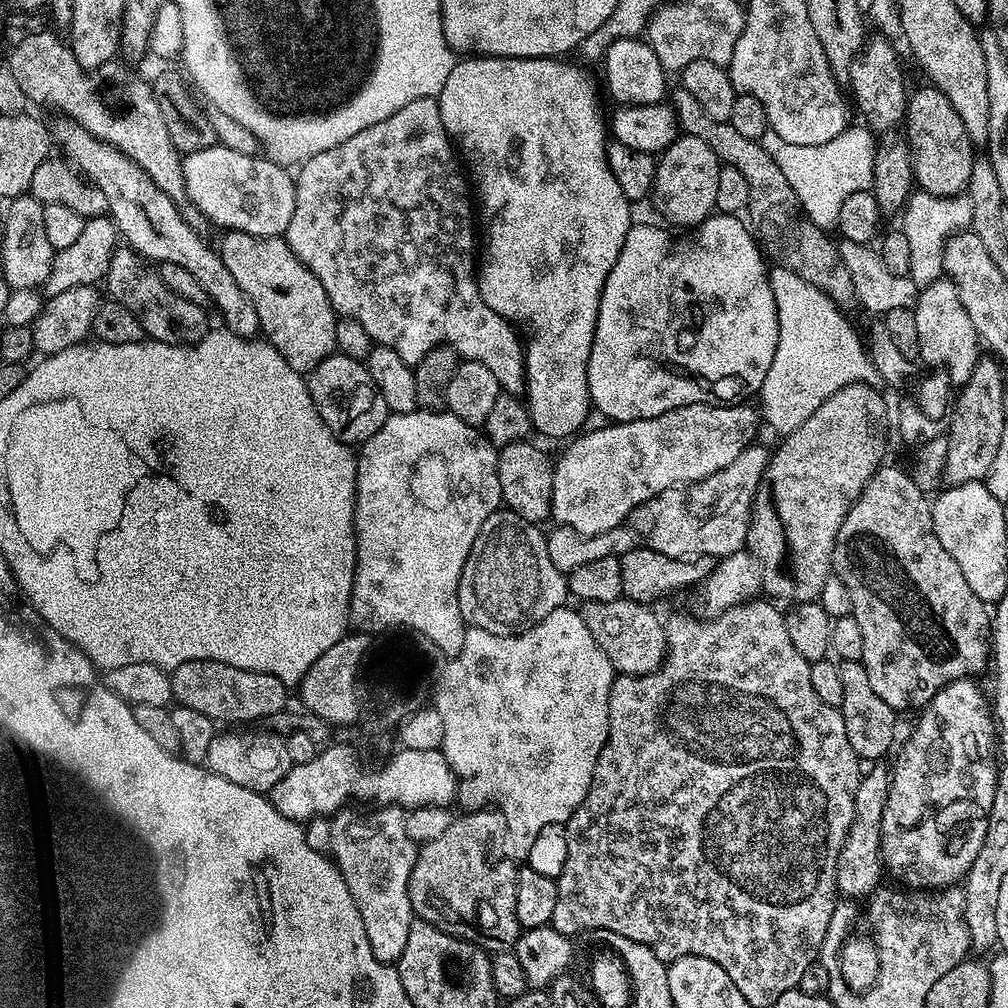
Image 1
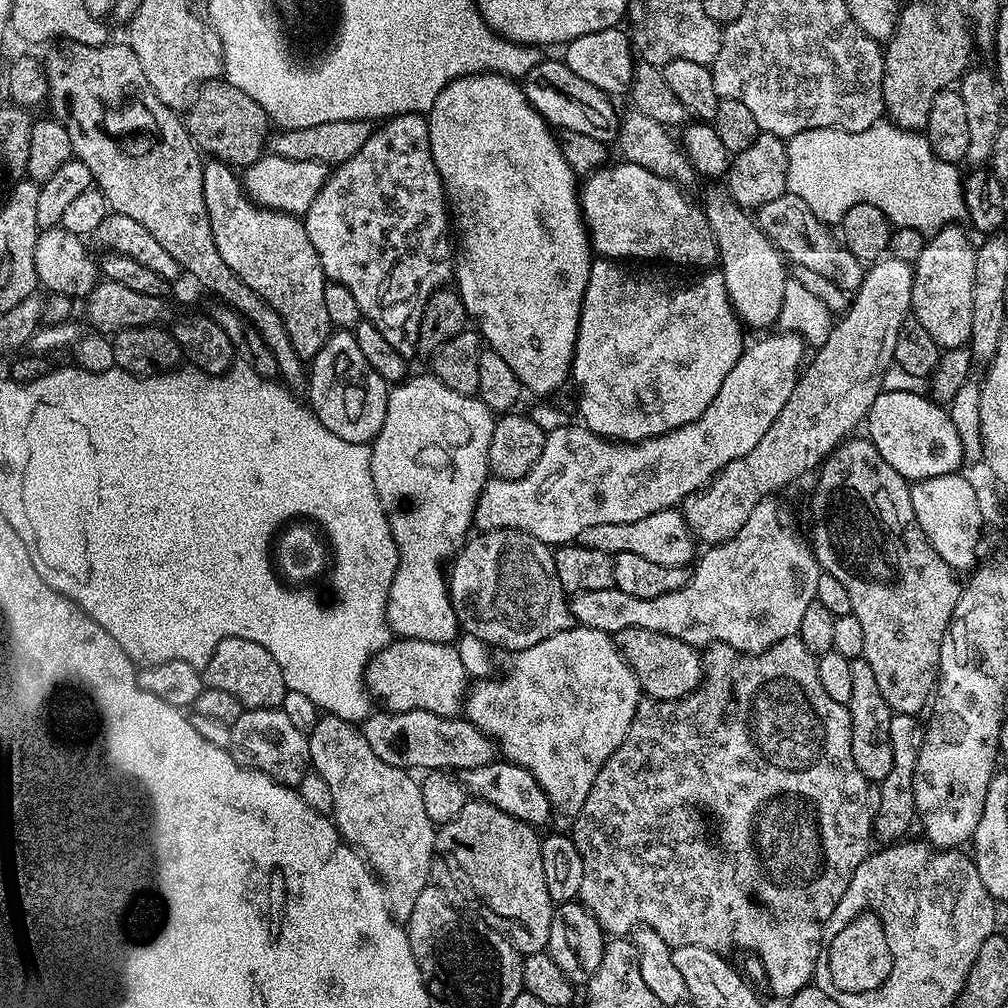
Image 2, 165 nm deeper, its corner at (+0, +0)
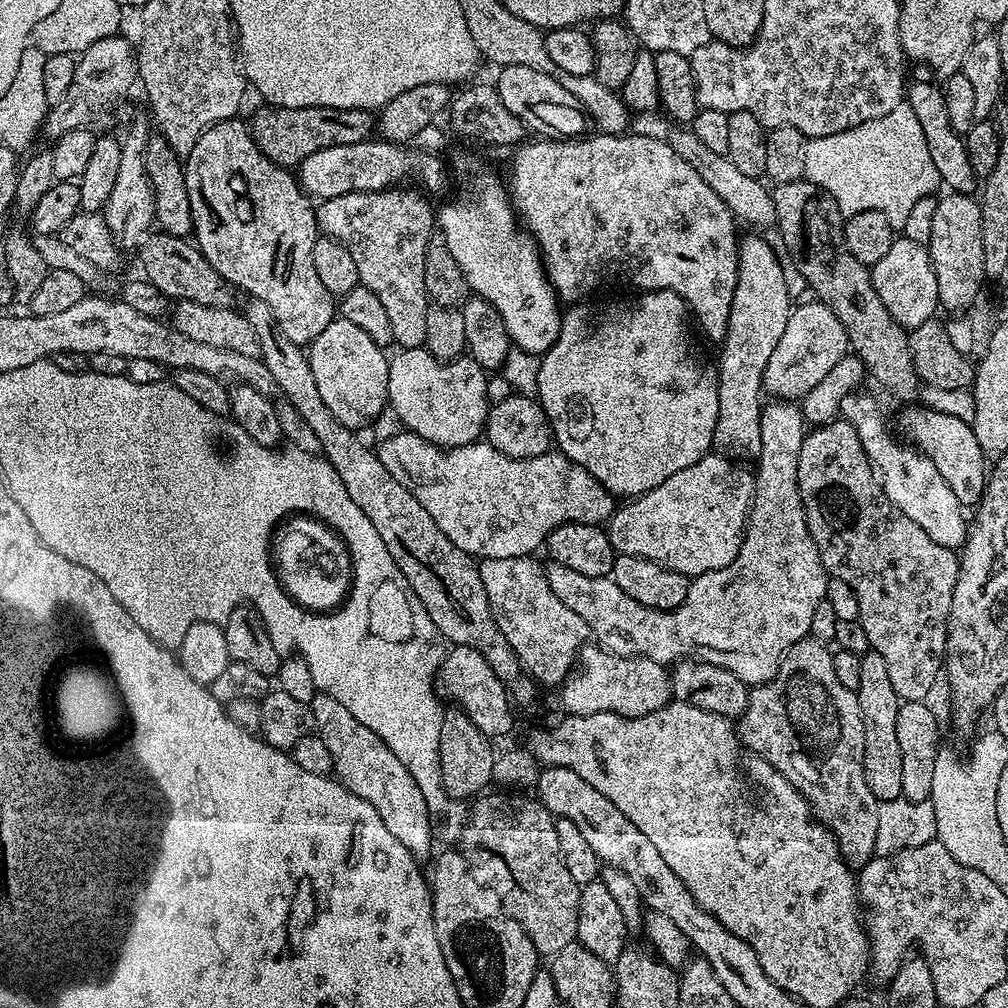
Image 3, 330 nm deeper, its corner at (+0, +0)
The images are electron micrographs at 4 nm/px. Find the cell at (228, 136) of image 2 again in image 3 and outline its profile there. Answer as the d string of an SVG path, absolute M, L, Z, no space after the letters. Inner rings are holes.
M263 106L250 119L250 131L254 142L275 164L295 169L314 150L326 150L326 146L350 146L354 142L369 139L374 132L374 116L366 108L331 108L330 106L306 106L305 108L278 108Z

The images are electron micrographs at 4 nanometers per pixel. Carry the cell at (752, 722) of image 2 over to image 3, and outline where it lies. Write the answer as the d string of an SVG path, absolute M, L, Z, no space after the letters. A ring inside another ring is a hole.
M805 638L784 655L778 674L770 682L755 685L748 693L748 705L738 720L740 741L768 762L808 799L812 814L831 830L840 843L844 861L859 870L876 855L878 801L866 786L864 773L864 723L855 692L846 690L834 675L829 645Z

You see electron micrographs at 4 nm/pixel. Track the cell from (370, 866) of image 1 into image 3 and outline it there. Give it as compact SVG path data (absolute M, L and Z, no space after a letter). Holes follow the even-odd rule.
M316 695L310 711L315 735L320 736L322 742L326 742L326 750L330 750L335 779L358 798L370 802L370 806L378 810L378 818L382 818L386 830L390 830L390 834L394 834L412 856L423 858L432 848L434 821L428 815L428 807L414 778L410 778L402 762L394 758L374 730L362 726L362 722L358 722L358 718L354 718L354 714L350 714L350 710L334 697Z

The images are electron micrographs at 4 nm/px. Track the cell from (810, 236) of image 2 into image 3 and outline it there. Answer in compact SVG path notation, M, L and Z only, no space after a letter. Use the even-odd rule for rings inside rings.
M654 111L636 112L631 117L630 128L637 136L666 142L666 146L670 146L670 150L674 150L678 158L690 162L690 166L698 170L698 178L702 178L702 182L706 182L706 186L710 186L714 194L722 198L722 202L732 211L737 221L745 220L746 223L753 224L756 228L768 228L776 224L776 207L772 201L769 185L763 179L742 174L742 170L738 170L738 166L734 166L734 162L730 162L727 156L716 156L712 150L707 149L699 141L691 127L677 124L675 120L668 119L667 115Z

